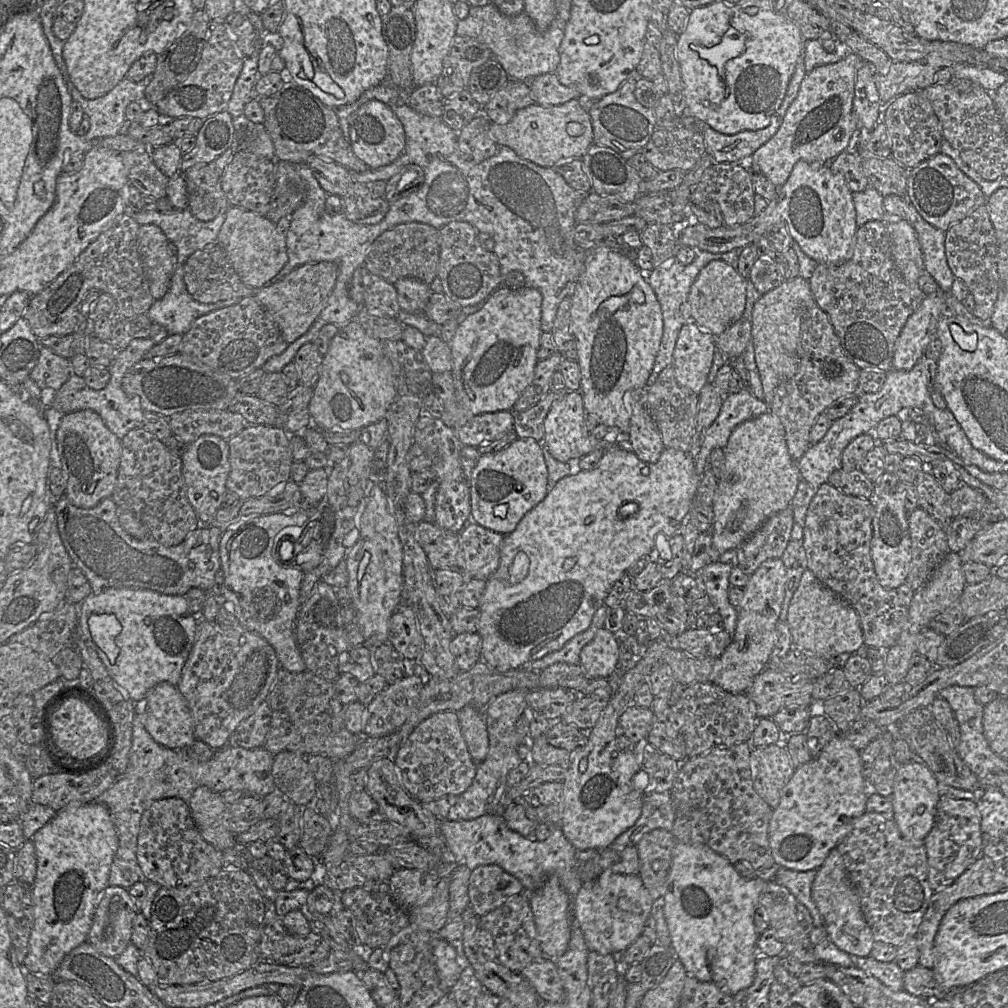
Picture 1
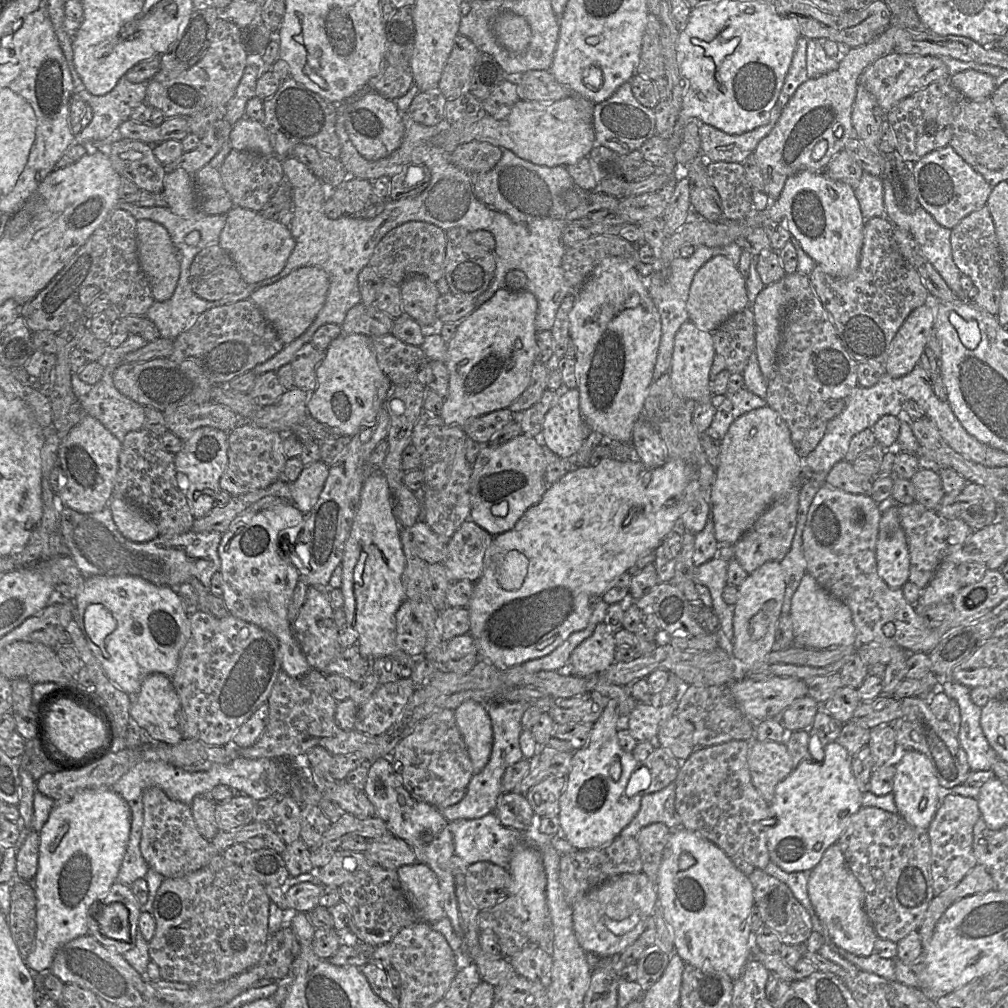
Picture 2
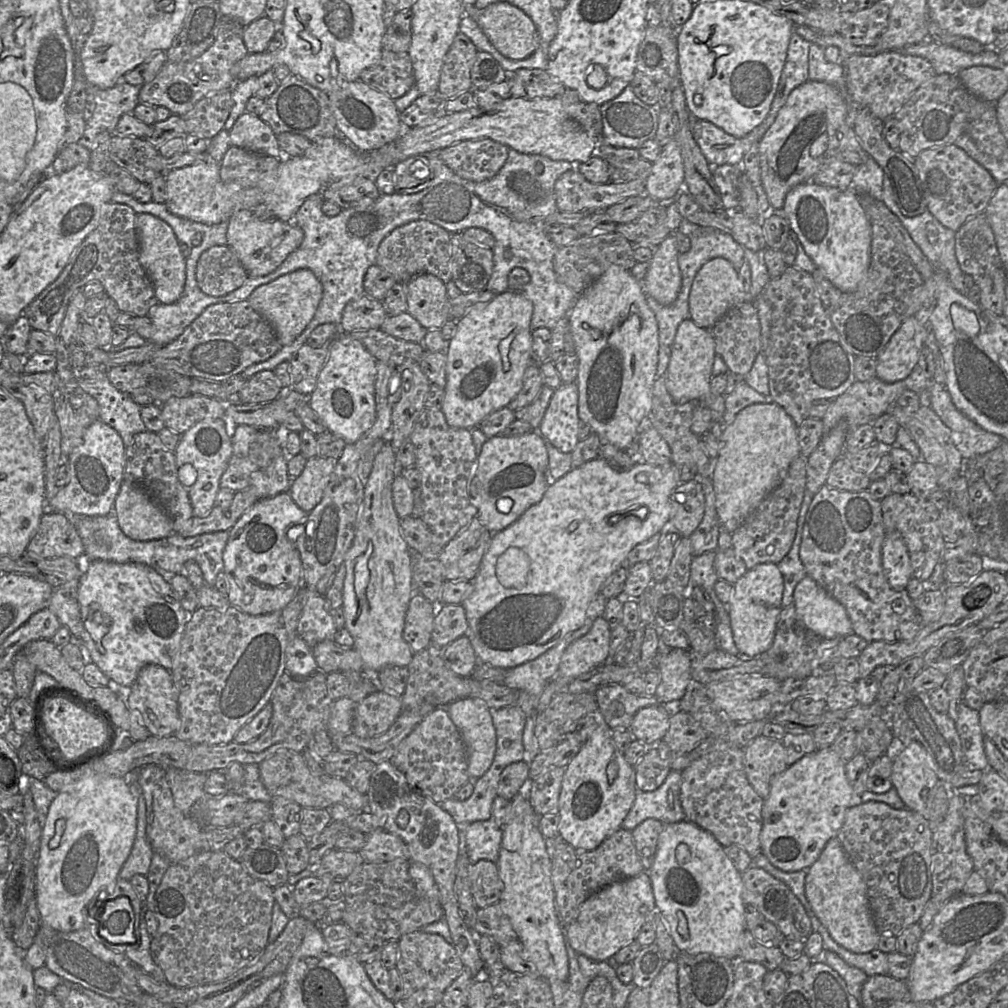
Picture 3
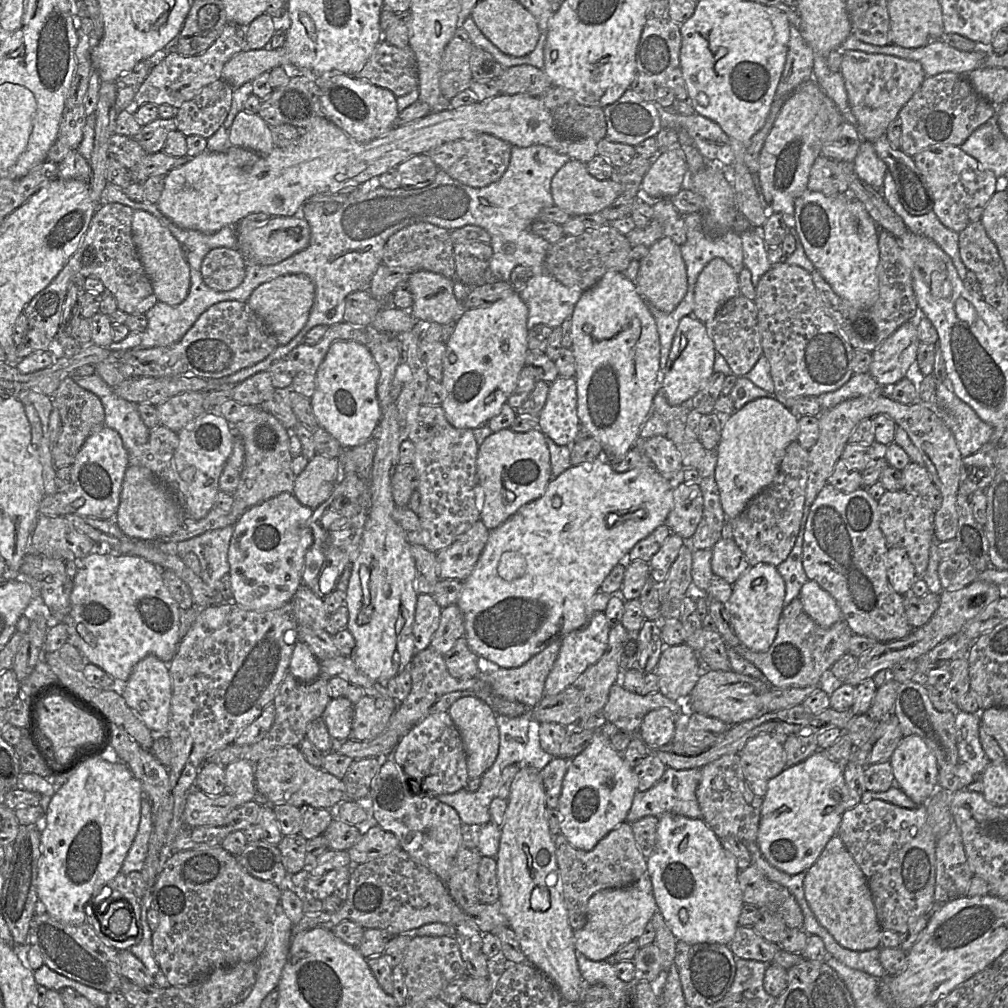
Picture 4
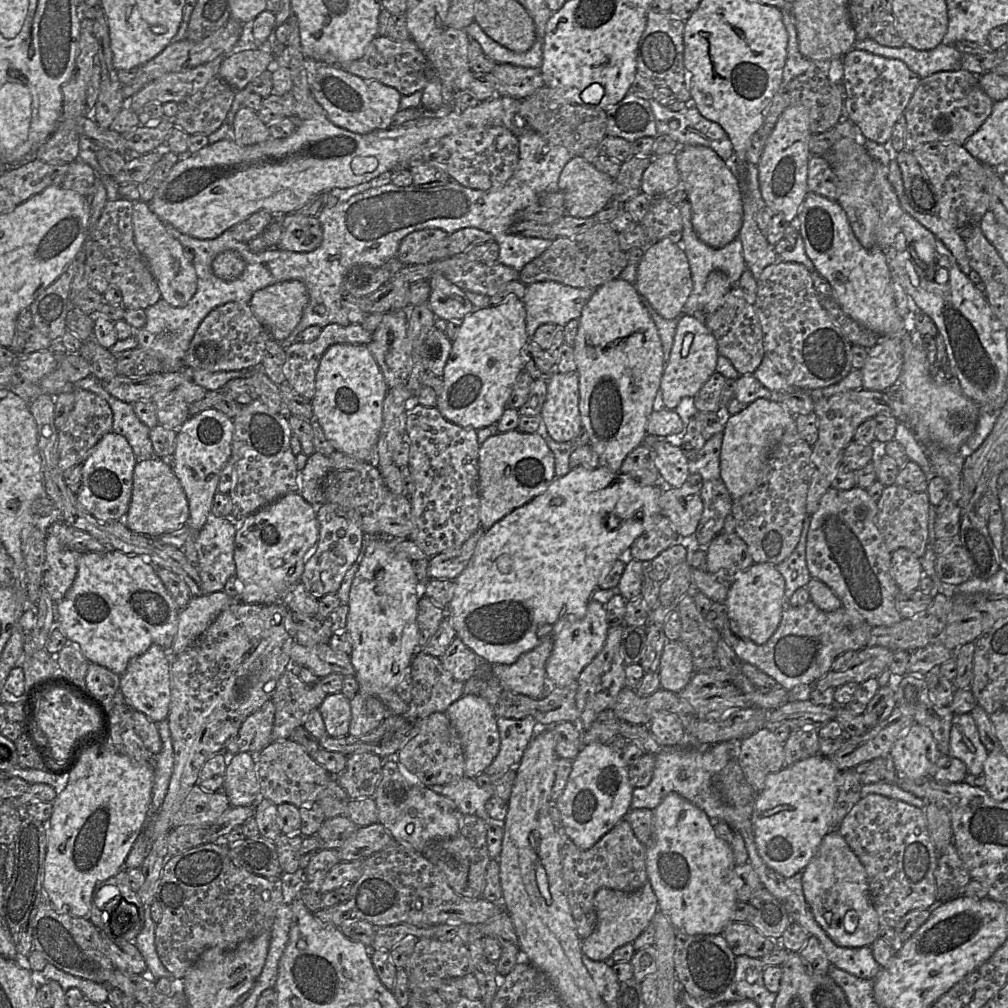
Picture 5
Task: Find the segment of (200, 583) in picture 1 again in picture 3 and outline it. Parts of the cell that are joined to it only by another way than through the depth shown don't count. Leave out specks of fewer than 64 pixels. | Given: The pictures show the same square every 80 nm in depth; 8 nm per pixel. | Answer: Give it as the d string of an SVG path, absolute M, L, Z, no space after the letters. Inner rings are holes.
M110 512L107 516L89 517L86 515L66 515L76 530L84 545L84 554L90 561L103 560L115 563L137 563L149 566L162 575L182 574L183 565L188 560L194 560L199 565L205 584L214 587L217 575L224 572L223 552L229 539L229 531L218 531L205 533L194 537L182 537L179 534L172 534L160 540L135 541L121 531L116 516Z

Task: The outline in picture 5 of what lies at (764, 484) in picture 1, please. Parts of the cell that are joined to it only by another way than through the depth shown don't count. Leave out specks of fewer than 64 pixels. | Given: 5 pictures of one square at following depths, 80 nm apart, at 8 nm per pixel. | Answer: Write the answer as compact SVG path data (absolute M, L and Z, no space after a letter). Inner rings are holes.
M758 398L742 411L726 415L720 452L720 475L733 501L765 483L770 456L795 416L780 403Z

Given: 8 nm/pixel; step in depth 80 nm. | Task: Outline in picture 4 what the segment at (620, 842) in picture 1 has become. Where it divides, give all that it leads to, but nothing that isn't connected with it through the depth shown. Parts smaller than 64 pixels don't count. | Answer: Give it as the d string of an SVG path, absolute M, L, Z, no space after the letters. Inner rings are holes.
M666 767L661 779L646 791L637 790L631 808L625 819L632 824L645 816L662 817L664 814L672 813L689 818L700 818L701 810L696 797L696 789L701 778L701 769L676 770Z

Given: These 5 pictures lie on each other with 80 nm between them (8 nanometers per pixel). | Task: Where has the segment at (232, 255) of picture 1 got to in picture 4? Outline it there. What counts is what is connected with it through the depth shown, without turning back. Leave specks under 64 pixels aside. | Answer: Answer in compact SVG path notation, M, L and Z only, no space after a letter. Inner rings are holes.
M301 216L271 217L267 222L257 222L244 217L236 224L237 249L247 261L261 265L275 265L306 249L310 243L310 226Z

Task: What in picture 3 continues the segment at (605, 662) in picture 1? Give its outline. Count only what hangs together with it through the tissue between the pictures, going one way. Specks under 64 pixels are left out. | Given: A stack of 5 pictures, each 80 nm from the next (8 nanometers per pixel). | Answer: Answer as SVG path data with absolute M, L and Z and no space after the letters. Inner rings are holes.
M598 617L587 634L566 648L557 676L578 677L603 665L609 655L610 637L608 622Z

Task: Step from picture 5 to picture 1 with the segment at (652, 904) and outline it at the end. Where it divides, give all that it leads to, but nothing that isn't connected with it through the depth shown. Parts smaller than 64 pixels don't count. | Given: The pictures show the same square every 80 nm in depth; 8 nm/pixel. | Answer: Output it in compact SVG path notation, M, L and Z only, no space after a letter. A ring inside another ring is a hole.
M605 870L594 880L583 882L574 898L573 910L587 949L602 955L625 951L642 935L653 902L638 873L618 874Z

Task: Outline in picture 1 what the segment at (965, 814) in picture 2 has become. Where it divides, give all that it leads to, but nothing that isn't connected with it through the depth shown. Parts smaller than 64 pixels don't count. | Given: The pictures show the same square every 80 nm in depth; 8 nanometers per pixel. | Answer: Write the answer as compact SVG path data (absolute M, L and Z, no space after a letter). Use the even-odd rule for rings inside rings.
M942 795L938 801L934 825L924 839L928 882L936 891L951 885L970 865L983 856L981 815L977 803Z

